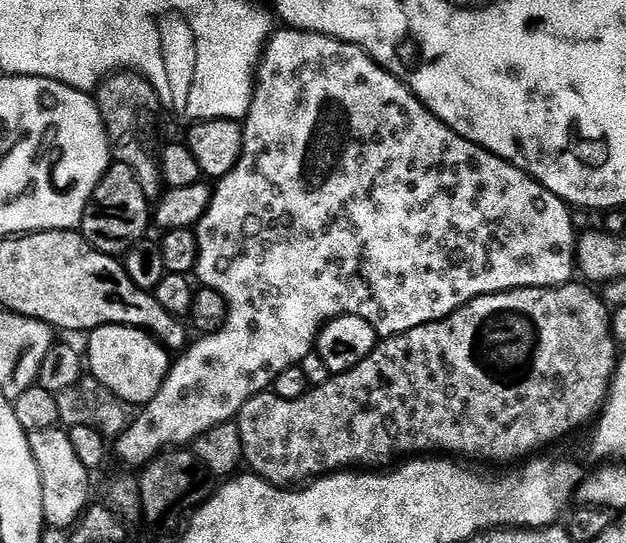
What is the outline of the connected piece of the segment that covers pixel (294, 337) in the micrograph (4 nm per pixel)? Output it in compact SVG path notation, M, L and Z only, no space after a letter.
M281 27L281 32L273 31L270 39L264 46L264 55L260 57L258 71L256 73L256 86L252 93L252 105L248 110L247 116L242 121L244 130L244 149L238 158L238 162L234 166L234 170L230 170L225 176L219 177L217 186L215 185L212 193L212 201L209 208L206 210L204 217L201 218L199 224L194 228L196 237L198 238L198 262L196 263L195 275L200 276L200 284L205 288L213 288L218 294L228 303L228 318L224 327L220 328L212 335L201 335L197 344L189 343L187 345L184 357L180 361L173 363L168 369L168 376L164 380L164 385L158 390L158 394L152 399L149 404L143 405L139 409L140 417L136 421L134 419L127 425L124 432L121 433L114 444L114 452L120 455L120 460L124 464L129 464L130 467L136 468L132 470L140 470L161 455L165 450L175 449L177 446L191 445L193 440L199 438L202 434L206 434L206 430L210 430L219 424L226 424L235 421L240 415L242 406L250 398L254 398L260 392L266 392L271 389L272 383L278 378L278 374L282 374L282 370L290 370L299 366L306 358L306 354L310 354L316 347L316 337L320 335L321 328L328 321L338 318L339 316L357 316L366 322L370 322L370 326L374 326L377 337L387 338L397 336L406 330L414 330L423 324L429 324L435 320L444 320L449 314L461 308L462 305L468 304L474 298L479 296L489 296L495 292L509 292L515 288L555 288L558 284L569 283L574 276L574 232L572 236L572 216L569 205L560 200L551 192L546 190L544 184L538 183L533 176L528 176L520 168L515 168L509 160L498 158L494 153L487 152L485 148L479 148L474 142L470 142L466 138L462 138L450 126L446 126L433 112L429 112L424 107L424 103L415 96L410 89L405 86L403 80L399 80L397 76L392 76L381 65L377 64L364 49L359 48L357 44L346 44L342 40L335 40L332 36L323 36L317 32L304 32L301 28Z

